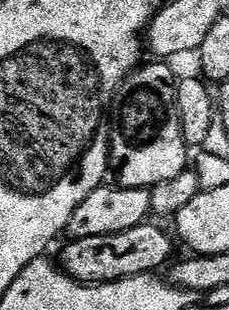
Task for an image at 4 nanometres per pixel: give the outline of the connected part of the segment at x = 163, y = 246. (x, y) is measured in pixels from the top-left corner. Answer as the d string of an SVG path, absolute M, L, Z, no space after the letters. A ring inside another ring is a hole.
M157 223L131 227L131 231L119 231L115 235L91 235L91 239L72 239L61 253L59 267L71 279L83 285L106 285L109 281L122 281L124 277L137 277L140 273L161 271L157 270L161 268L164 270L170 264L174 238L169 238L159 226L153 224Z

